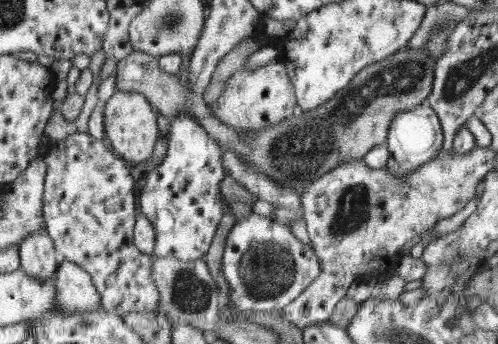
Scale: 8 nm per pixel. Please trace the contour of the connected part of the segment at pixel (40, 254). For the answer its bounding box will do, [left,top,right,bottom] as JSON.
[17,228,60,281]

